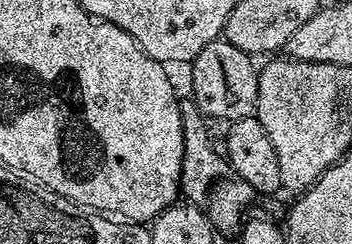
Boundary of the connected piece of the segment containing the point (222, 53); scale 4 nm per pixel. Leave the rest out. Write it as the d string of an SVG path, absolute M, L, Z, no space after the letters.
M217 39L206 43L202 51L190 62L192 69L192 93L191 100L196 102L200 112L205 118L217 117L223 123L241 121L243 117L255 114L258 103L258 65L255 65L249 54L238 51L223 39Z

